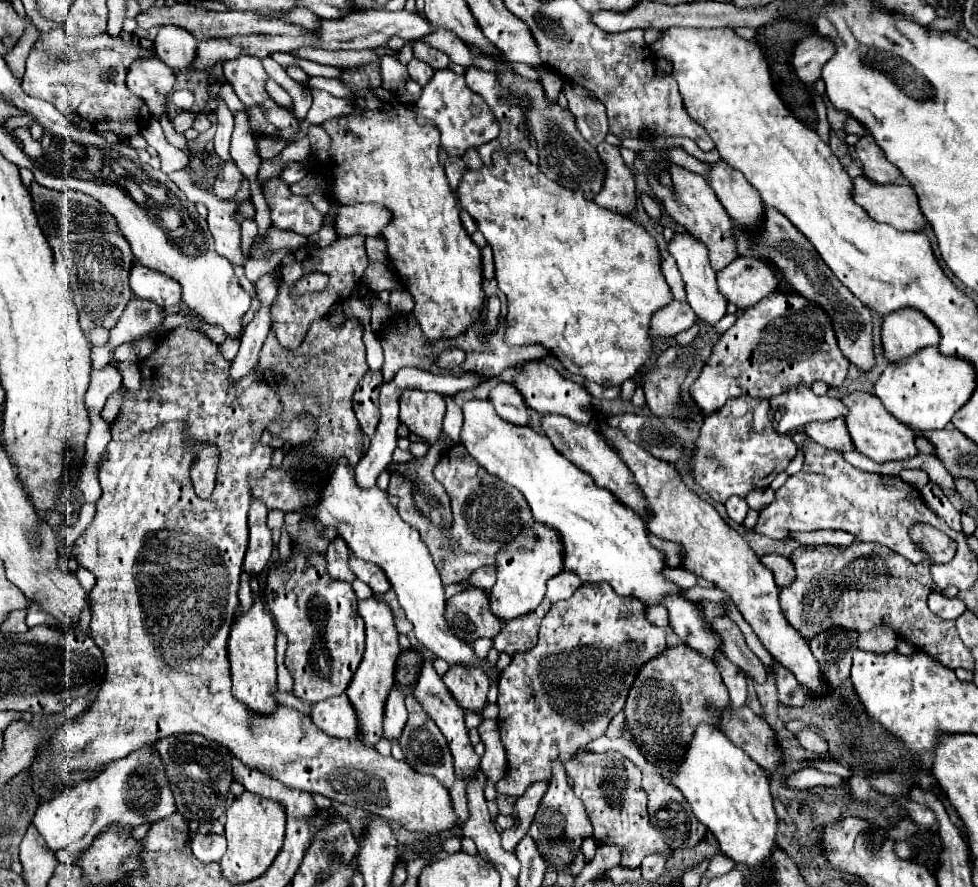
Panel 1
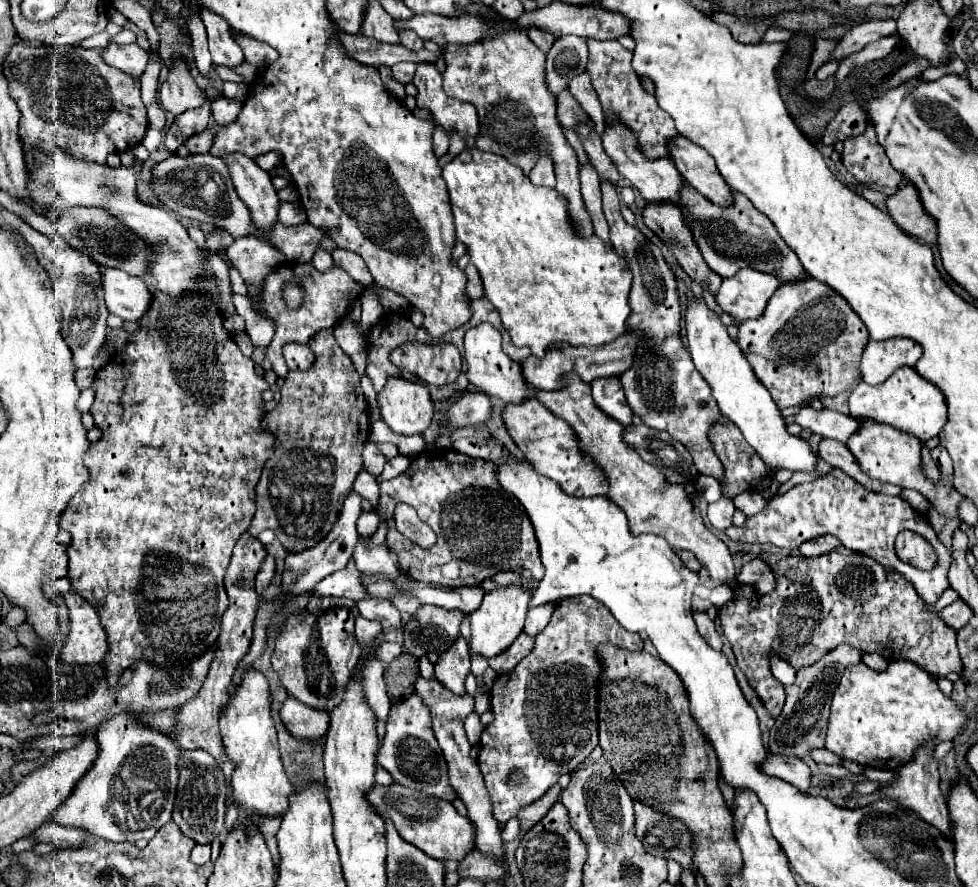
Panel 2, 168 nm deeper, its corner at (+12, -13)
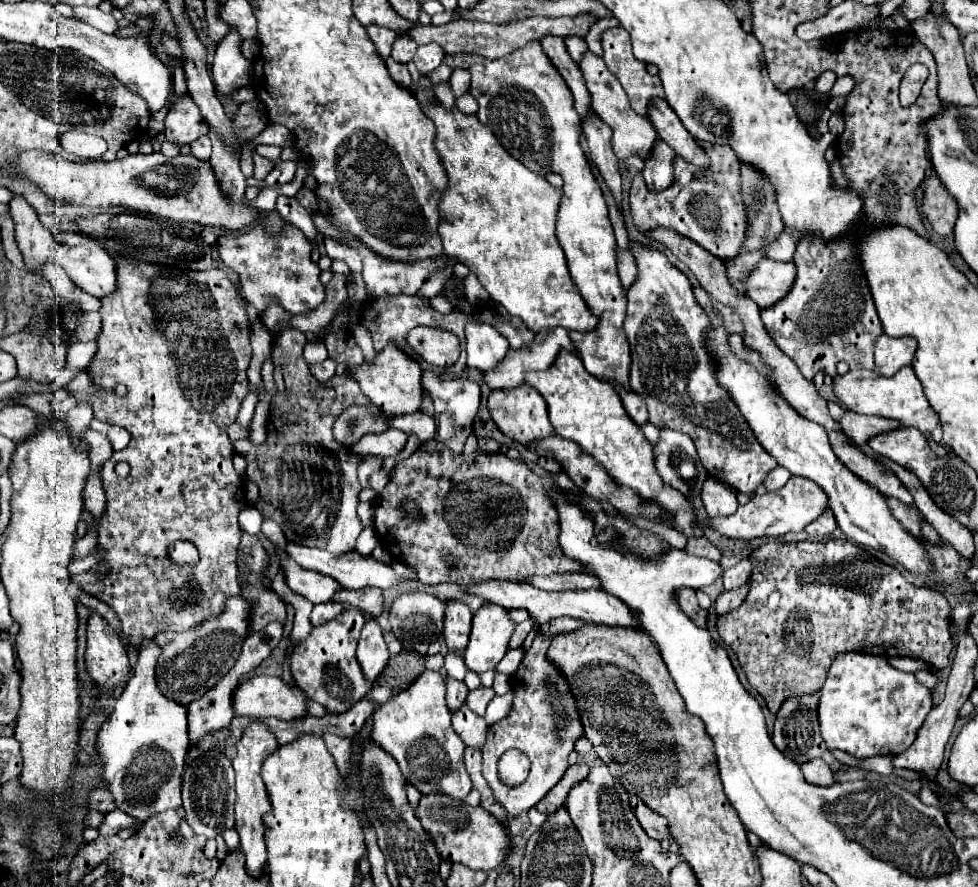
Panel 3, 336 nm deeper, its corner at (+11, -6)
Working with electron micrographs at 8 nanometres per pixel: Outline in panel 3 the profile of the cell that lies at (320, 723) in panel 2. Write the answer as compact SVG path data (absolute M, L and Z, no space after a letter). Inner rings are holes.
M255 675L237 687L235 699L235 713L253 717L253 719L263 719L263 717L277 717L283 721L293 721L299 717L307 717L307 695L293 685L287 685L281 677L269 677L269 675Z

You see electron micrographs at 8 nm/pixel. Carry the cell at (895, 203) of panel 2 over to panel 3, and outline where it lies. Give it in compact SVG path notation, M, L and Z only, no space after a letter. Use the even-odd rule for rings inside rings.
M927 175L923 181L923 205L921 211L935 233L947 237L953 233L953 223L957 219L957 203L941 187L937 175Z

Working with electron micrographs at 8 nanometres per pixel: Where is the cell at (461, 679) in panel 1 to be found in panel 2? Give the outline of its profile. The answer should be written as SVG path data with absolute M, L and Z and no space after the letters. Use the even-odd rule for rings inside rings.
M460 636L436 662L436 678L454 694L466 694L464 680L470 674L468 642Z

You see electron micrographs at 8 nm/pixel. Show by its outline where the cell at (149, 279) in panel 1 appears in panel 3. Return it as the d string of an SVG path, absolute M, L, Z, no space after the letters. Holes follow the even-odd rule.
M59 233L55 235L55 251L53 251L55 263L59 263L65 273L71 277L71 281L81 287L83 291L103 299L107 295L115 293L115 259L97 245L95 239L81 235L81 233Z

